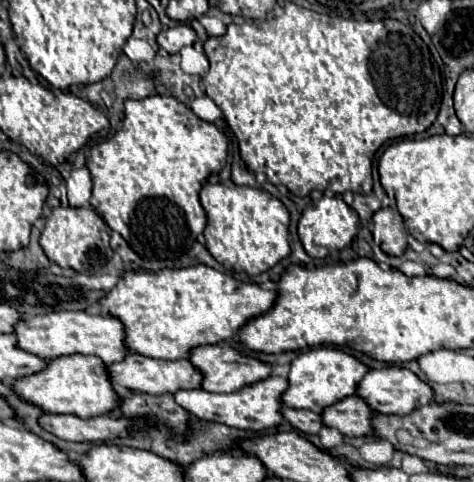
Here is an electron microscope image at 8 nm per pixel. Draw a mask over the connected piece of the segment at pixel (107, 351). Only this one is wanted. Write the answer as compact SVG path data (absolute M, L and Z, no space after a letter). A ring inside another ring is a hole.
M99 308L91 311L54 310L48 314L28 316L14 326L16 346L24 352L36 354L42 360L70 354L92 354L104 364L122 360L130 350L124 344L124 326L114 316L102 316ZM87 312L87 313L86 313Z

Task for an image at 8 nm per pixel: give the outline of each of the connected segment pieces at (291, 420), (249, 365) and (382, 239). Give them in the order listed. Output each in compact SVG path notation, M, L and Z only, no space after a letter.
M282 406L280 414L284 420L288 420L288 424L292 428L296 428L298 432L304 432L304 434L318 434L320 428L324 426L324 424L320 424L320 414L314 414L308 410L294 410L294 408Z
M198 346L190 350L188 360L202 374L200 388L206 392L236 392L244 388L244 384L252 384L252 380L264 380L264 376L270 376L272 372L270 364L256 360L254 356L240 354L230 346Z
M382 208L372 217L372 236L388 256L402 256L406 250L406 226L396 208Z

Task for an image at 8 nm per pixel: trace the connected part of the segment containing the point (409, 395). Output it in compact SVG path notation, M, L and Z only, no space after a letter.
M384 366L366 372L366 376L356 386L356 396L362 398L368 404L368 408L372 408L374 412L396 412L396 414L412 412L412 408L432 402L432 390L428 388L428 384L422 382L410 370L398 366Z

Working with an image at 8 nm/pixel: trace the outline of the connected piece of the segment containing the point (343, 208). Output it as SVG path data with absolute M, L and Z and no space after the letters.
M322 196L318 202L312 202L304 212L302 218L298 222L298 236L302 240L304 250L312 256L312 258L324 258L328 252L332 250L342 250L346 248L352 238L356 236L360 226L360 218L358 214L342 200L336 196Z

